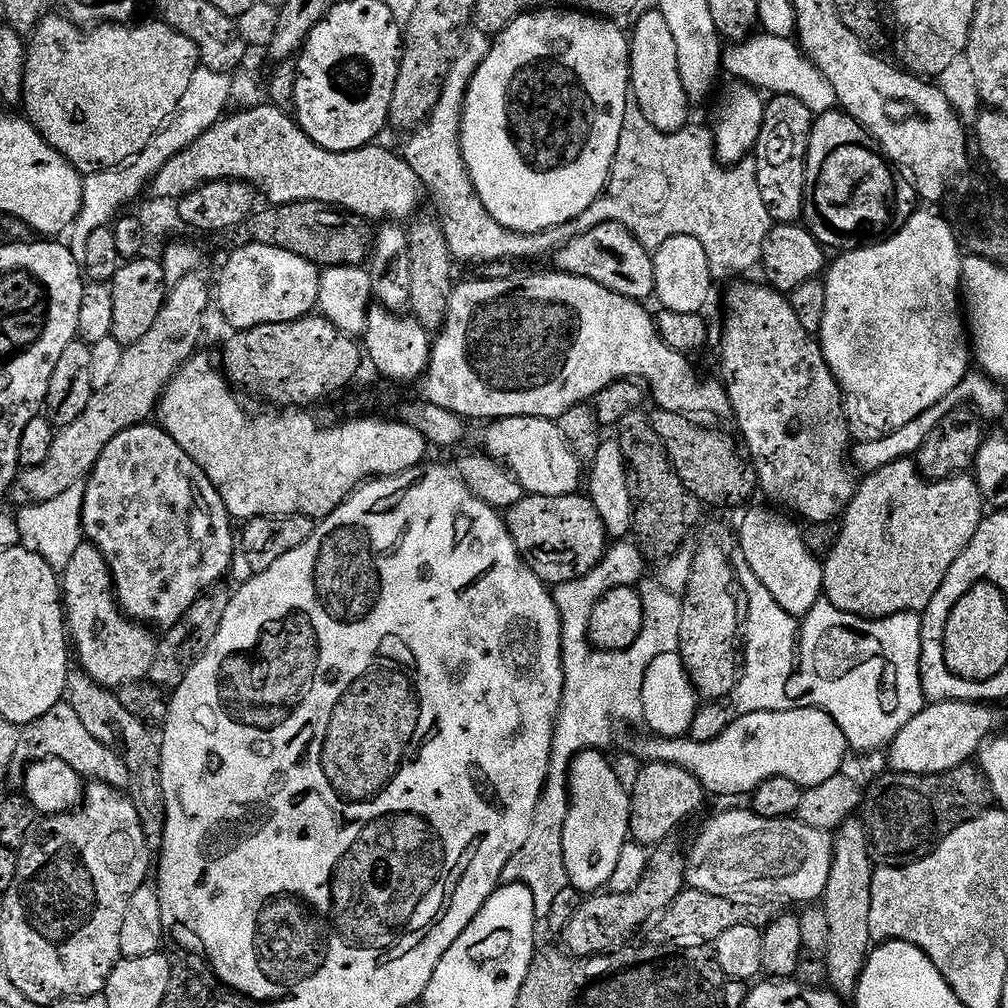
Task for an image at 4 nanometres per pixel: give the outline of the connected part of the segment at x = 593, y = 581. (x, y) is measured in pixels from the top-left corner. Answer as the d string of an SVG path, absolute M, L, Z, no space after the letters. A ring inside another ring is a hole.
M631 539L617 540L605 551L604 557L590 570L590 574L574 578L570 582L562 582L551 589L554 602L558 606L558 614L562 618L562 666L564 667L564 689L560 713L556 719L556 729L550 750L550 766L542 798L538 802L538 810L534 810L534 826L530 826L529 845L553 844L559 846L562 834L566 830L566 814L570 814L570 794L568 793L568 774L572 770L572 762L583 752L608 750L612 739L616 736L616 727L619 724L640 724L642 714L642 682L646 670L660 654L679 651L682 630L683 601L679 595L666 590L661 586L659 579L648 578L638 583L644 576L646 561L640 552L640 547ZM636 586L639 597L642 598L643 626L638 640L626 651L599 652L588 640L590 630L590 614L594 614L594 606L610 590L615 588L631 588Z

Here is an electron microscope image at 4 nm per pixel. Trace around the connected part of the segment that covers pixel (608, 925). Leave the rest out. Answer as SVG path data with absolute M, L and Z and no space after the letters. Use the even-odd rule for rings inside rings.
M665 842L649 855L646 874L630 894L592 894L581 903L578 914L574 914L574 918L570 918L564 928L563 947L576 958L598 956L619 949L631 941L628 939L644 923L647 925L655 921L660 913L667 910L685 888L685 857L676 853L672 842Z

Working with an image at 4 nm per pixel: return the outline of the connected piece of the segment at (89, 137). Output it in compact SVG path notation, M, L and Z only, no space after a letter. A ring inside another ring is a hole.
M49 14L40 21L36 31L31 33L27 41L28 57L26 58L26 78L24 79L24 102L22 105L23 115L38 130L38 134L58 154L66 157L75 166L77 172L85 177L94 175L95 172L106 171L108 169L119 169L136 159L140 152L146 150L146 146L156 135L161 132L180 109L180 103L186 90L190 90L190 82L194 78L196 69L201 67L200 48L191 40L175 32L166 22L160 24L140 24L129 26L127 24L101 24L91 30L85 30L81 25L75 24L63 14Z

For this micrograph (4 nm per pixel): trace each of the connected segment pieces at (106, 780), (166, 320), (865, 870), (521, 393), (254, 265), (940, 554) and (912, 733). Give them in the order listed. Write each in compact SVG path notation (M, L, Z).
M67 702L55 704L53 708L46 710L46 714L42 714L42 718L21 727L18 754L14 754L12 763L12 776L23 777L28 765L36 760L45 760L47 756L66 762L66 766L74 766L76 773L89 781L107 784L109 788L121 790L132 787L130 770L126 768L126 762L122 760L120 753L98 742L98 738L94 738L94 734L86 730L82 718L78 718L76 711Z
M193 274L182 278L178 283L171 285L168 298L164 301L162 310L158 314L158 319L154 321L154 326L150 326L148 333L142 337L142 342L134 342L129 348L124 349L122 354L122 363L119 364L118 370L114 374L114 378L108 385L93 391L90 402L86 402L86 410L82 410L82 414L78 414L78 418L74 418L74 422L70 422L67 426L57 431L54 438L54 446L50 446L50 454L46 457L46 462L42 462L42 466L34 466L33 468L26 468L21 471L20 475L16 477L12 484L12 491L10 493L11 503L16 503L16 506L23 506L25 504L41 504L42 502L50 502L50 498L58 498L58 494L62 494L65 490L70 490L70 486L75 484L84 484L88 476L92 472L92 467L98 462L98 458L102 458L102 450L106 450L106 446L110 446L110 442L114 442L114 438L118 438L118 434L122 434L122 430L130 430L139 424L147 424L153 419L154 413L159 405L160 397L163 396L165 390L168 388L168 383L175 378L176 373L184 366L184 361L189 360L190 357L197 355L200 344L200 335L204 332L204 315L208 312L208 303L214 300L214 292L208 289L206 281L200 277L200 274Z
M850 818L834 833L832 842L832 865L830 878L822 897L822 907L826 910L826 922L830 926L830 946L828 959L827 987L841 998L853 995L860 981L868 953L874 947L870 934L870 894L874 861L868 846L868 831L860 818Z
M555 270L544 272L541 276L525 274L520 277L512 277L509 280L476 278L476 280L466 281L465 284L457 283L452 290L444 326L439 332L435 333L432 342L432 360L428 363L426 373L427 379L430 378L432 381L429 382L428 388L430 391L436 392L440 388L440 384L436 380L448 380L449 390L460 392L460 405L458 405L458 408L469 421L484 420L483 422L491 422L514 418L515 416L529 416L530 418L557 421L572 407L587 405L591 401L591 396L593 398L599 397L600 392L606 390L606 386L610 386L619 380L634 380L647 385L650 389L651 399L652 396L656 399L656 402L654 402L656 408L665 408L671 412L683 412L685 414L709 412L712 416L731 417L732 403L728 401L728 392L723 383L716 378L713 378L713 380L699 380L696 377L695 370L692 369L693 361L680 352L670 350L670 346L666 346L666 342L662 342L660 333L656 330L653 313L651 311L648 313L644 308L647 307L641 301L631 300L622 294L614 294L614 290L606 290L606 286L602 286L590 278L571 276L565 272Z
M248 245L233 251L227 258L229 258L228 265L220 276L218 304L220 300L224 320L236 332L245 332L263 324L294 322L302 316L309 315L320 303L321 271L318 266L302 257L272 246Z
M912 458L895 460L890 462L890 466L882 466L876 472L867 473L859 481L854 498L848 503L848 508L843 514L838 542L834 546L834 550L830 550L823 561L823 599L831 604L833 608L842 610L846 614L860 616L863 620L884 620L887 616L902 614L903 612L923 613L924 608L930 606L930 598L934 598L934 594L938 594L938 586L942 586L950 566L954 566L954 562L958 562L958 558L966 550L966 546L970 546L970 542L974 538L974 534L985 515L986 505L984 503L984 496L978 490L975 479L971 475L961 474L959 476L952 476L948 480L925 480L916 468L915 459Z
M970 700L929 703L918 715L910 718L910 722L906 722L906 726L902 726L900 733L892 739L886 752L891 771L905 776L929 776L969 763L997 731L996 712L992 708L995 707Z

